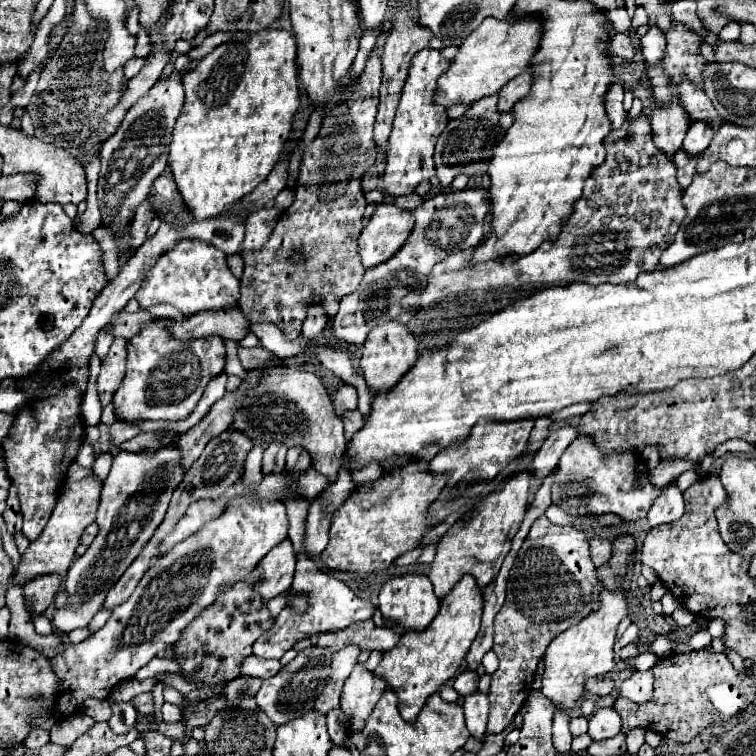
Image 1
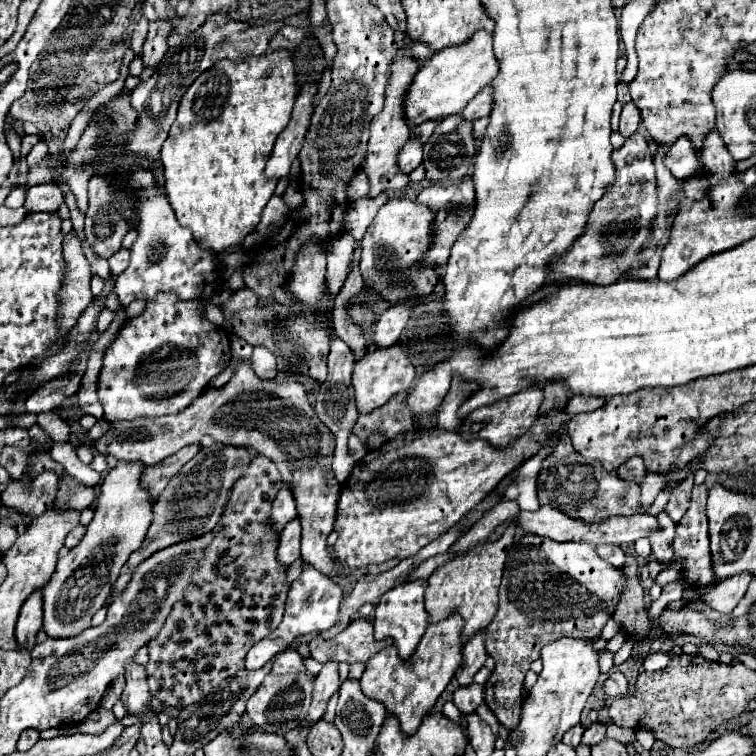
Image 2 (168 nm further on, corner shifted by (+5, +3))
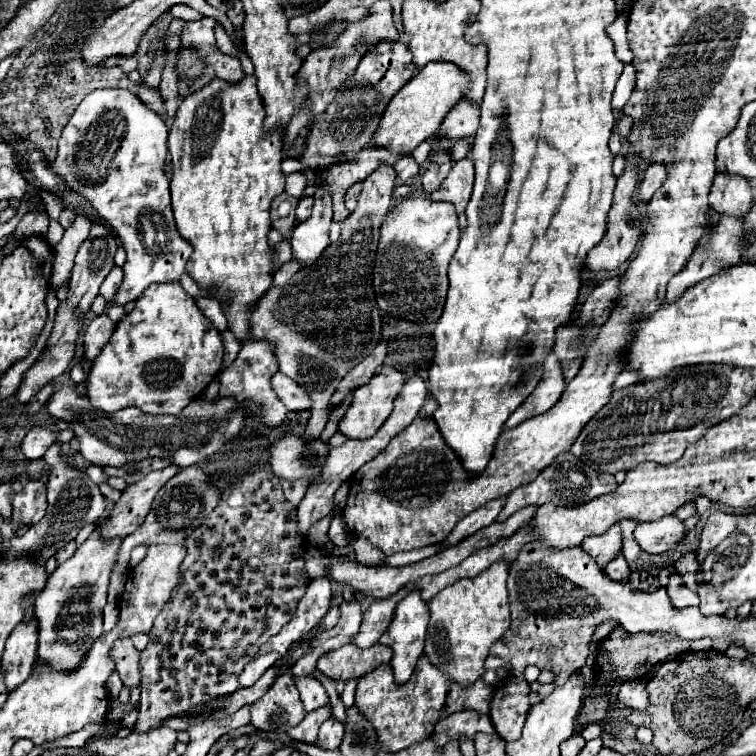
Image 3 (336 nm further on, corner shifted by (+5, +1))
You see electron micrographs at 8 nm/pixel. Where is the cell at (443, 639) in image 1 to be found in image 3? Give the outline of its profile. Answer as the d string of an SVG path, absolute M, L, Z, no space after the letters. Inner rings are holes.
M422 656L418 660L418 666L412 674L412 678L404 684L404 686L398 686L394 682L394 674L392 674L392 668L390 666L380 666L376 668L374 672L368 672L366 676L362 676L358 680L358 686L356 686L356 708L360 710L360 714L366 714L366 720L372 722L374 730L376 730L376 736L378 736L378 746L376 750L382 750L382 752L400 752L412 744L418 744L422 740L426 740L428 736L432 736L434 732L434 726L436 722L442 718L442 708L444 708L444 702L446 702L446 694L448 694L448 678L428 662L426 656Z

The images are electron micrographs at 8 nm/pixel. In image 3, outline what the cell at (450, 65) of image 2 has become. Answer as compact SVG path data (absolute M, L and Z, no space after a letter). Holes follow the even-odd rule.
M430 62L426 64L386 106L380 124L372 136L370 146L388 148L400 154L410 154L418 144L430 140L442 124L444 116L460 102L462 92L468 84L468 76L462 74L454 64Z

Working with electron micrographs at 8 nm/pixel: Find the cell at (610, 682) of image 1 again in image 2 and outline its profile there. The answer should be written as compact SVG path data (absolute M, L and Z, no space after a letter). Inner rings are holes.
M610 672L604 680L604 694L608 696L624 696L628 692L628 682L622 672Z

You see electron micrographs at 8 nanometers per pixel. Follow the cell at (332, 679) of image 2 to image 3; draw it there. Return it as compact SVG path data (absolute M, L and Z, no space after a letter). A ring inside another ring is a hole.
M330 706L318 708L318 710L314 710L314 712L306 714L304 720L302 720L298 726L294 726L292 730L288 730L288 736L294 738L294 740L298 740L298 742L316 744L316 740L318 740L318 728L320 728L320 724L322 724L324 720L328 720L330 716L332 716Z

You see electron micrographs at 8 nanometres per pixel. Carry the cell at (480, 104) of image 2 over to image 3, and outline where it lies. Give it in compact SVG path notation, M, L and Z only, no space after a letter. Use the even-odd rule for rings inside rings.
M468 100L458 102L450 114L442 120L442 128L434 134L434 140L456 140L456 138L466 138L474 136L478 128L478 118L480 118L480 106Z

